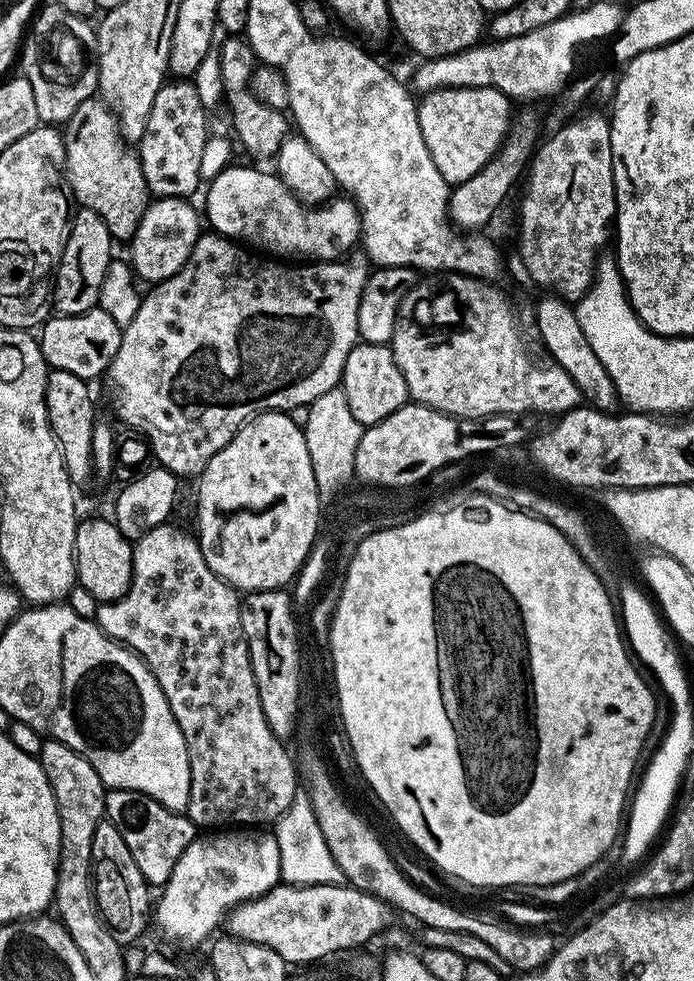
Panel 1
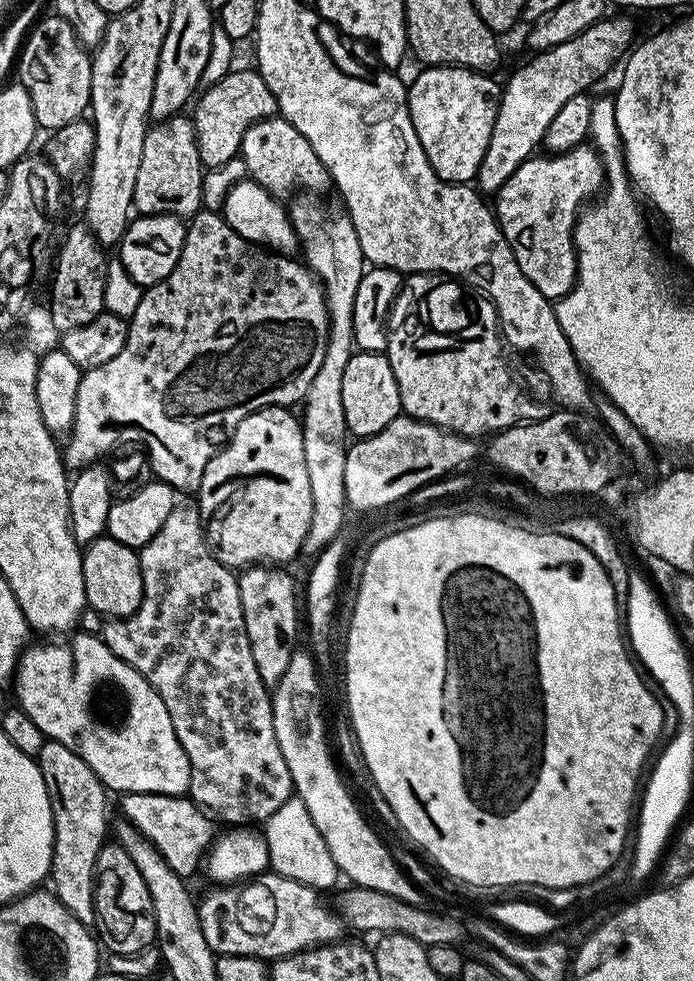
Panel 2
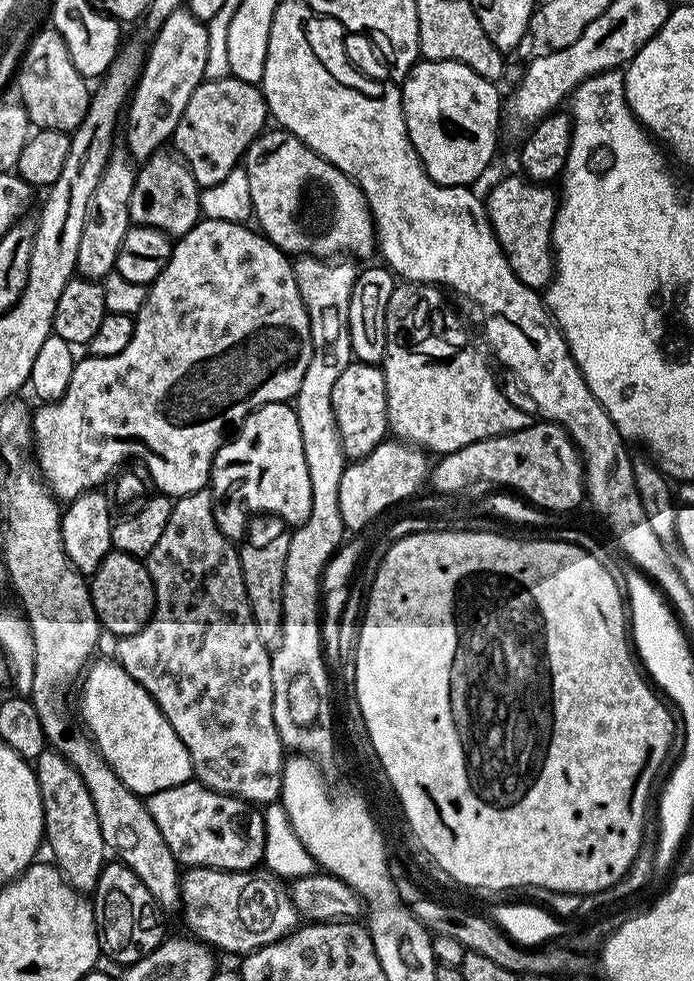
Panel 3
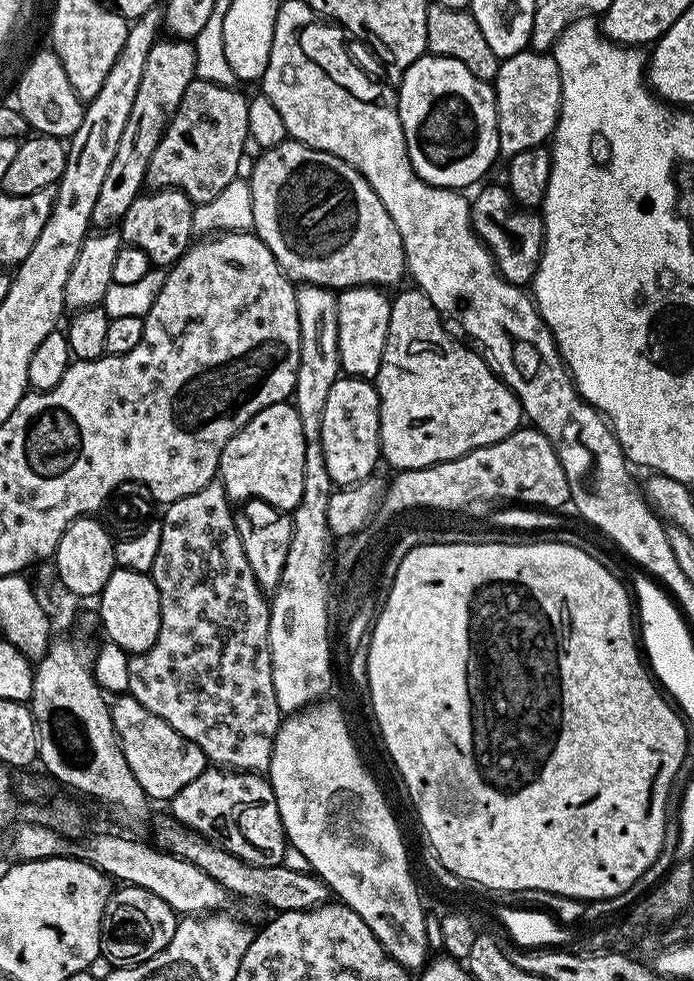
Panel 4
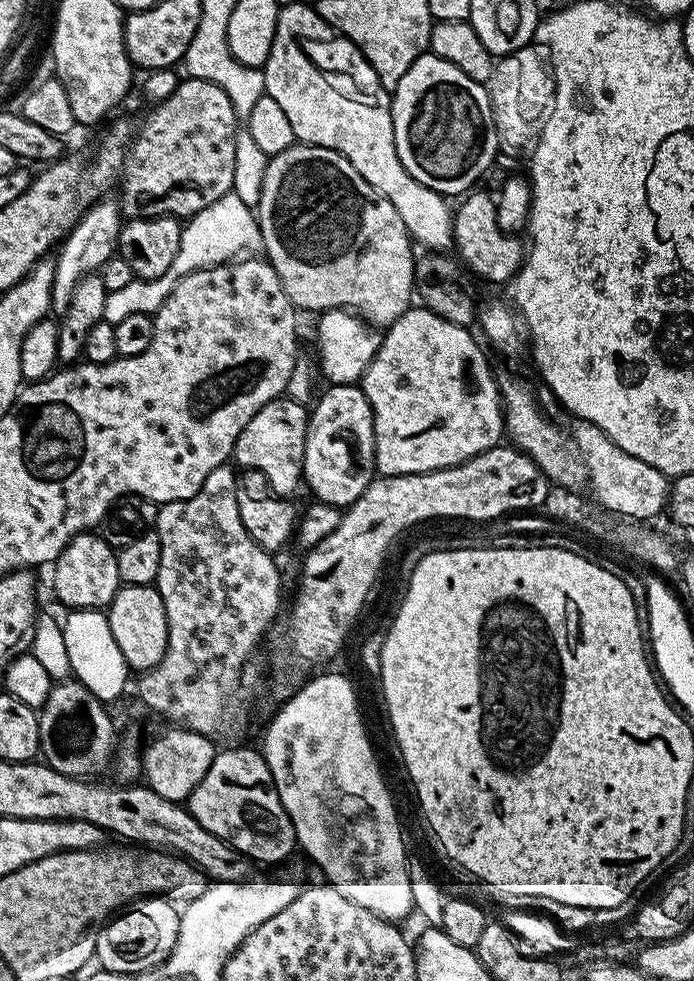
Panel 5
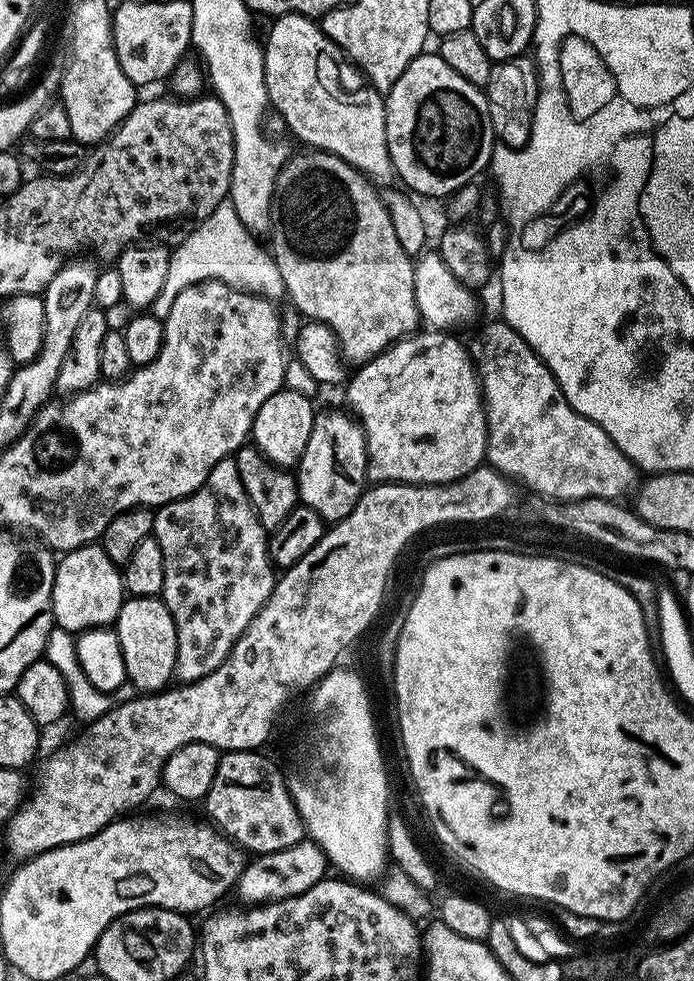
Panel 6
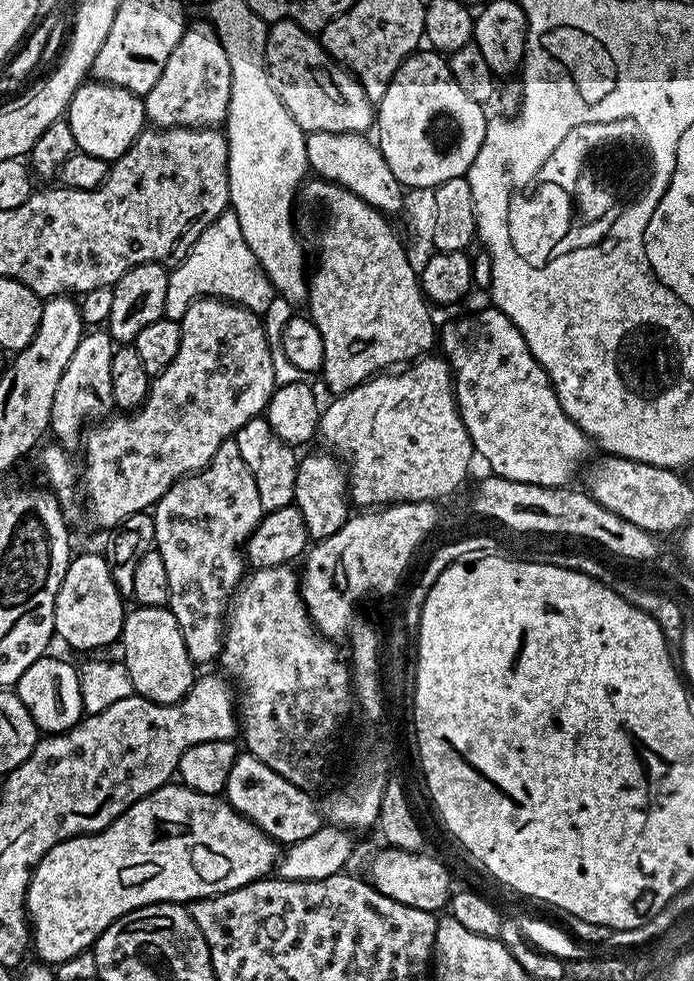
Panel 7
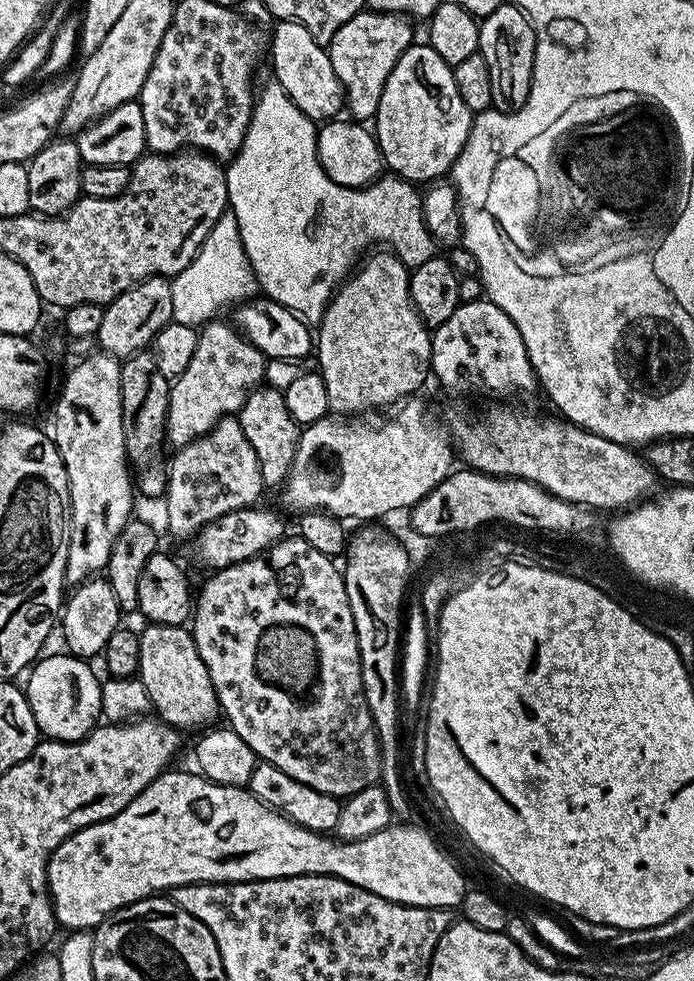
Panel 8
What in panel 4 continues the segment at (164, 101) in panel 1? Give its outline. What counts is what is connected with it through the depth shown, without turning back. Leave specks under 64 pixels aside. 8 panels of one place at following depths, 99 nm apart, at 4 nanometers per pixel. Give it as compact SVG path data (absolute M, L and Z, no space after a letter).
M158 188L145 191L130 202L130 210L118 221L120 239L125 245L146 250L153 265L172 266L184 256L194 240L192 199L178 188Z

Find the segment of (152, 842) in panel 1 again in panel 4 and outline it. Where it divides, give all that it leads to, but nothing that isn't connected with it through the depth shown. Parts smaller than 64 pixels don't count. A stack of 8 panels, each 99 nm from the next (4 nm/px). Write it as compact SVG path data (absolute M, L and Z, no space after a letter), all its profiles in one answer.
M209 766L202 774L198 774L198 778L194 778L194 782L190 782L190 786L182 786L182 790L178 790L178 794L173 796L170 801L170 807L172 807L170 815L179 824L184 824L190 830L199 832L201 836L214 841L230 854L234 854L246 862L258 866L274 866L284 862L284 854L290 845L287 836L284 835L282 814L278 814L276 795L272 785L263 775Z

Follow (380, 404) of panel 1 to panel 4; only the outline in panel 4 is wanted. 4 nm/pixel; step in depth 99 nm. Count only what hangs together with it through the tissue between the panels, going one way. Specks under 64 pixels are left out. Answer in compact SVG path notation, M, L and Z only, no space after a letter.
M345 375L337 378L334 386L330 386L330 395L326 397L326 410L322 410L320 441L322 454L326 458L326 470L333 485L348 488L352 484L360 484L377 471L376 463L379 465L382 460L380 399L373 381Z

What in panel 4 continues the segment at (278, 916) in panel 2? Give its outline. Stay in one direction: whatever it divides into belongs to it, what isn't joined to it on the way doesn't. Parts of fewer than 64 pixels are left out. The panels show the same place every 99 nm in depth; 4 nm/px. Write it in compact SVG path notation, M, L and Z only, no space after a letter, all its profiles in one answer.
M20 824L12 832L12 852L17 861L70 856L93 864L121 885L145 888L150 890L150 894L158 894L158 898L162 898L162 902L166 902L178 914L200 916L216 914L223 909L220 907L230 900L230 893L221 884L214 882L210 874L198 870L194 862L186 862L149 844L131 840L128 836L115 836L112 832L96 832L85 840L76 841L76 838L69 838L55 827L47 828L44 824Z

